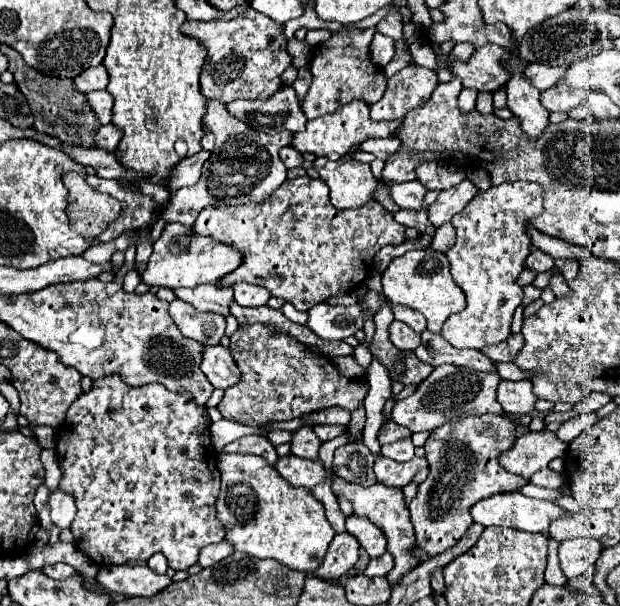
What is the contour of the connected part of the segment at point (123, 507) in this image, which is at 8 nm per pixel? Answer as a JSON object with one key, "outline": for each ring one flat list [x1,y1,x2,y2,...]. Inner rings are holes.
{"outline":[[105,376,105,378,93,380,91,390,83,392,69,408,65,422,59,426,57,448,55,448,57,458,59,458,59,468,63,472,59,488,73,494,75,504,77,504,77,516,71,522,75,546,99,566,125,564,129,560,147,560,147,556,155,554,155,552,161,552,169,560,169,566,173,570,189,570,193,564,197,564,201,548,205,548,207,544,213,544,213,542,221,542,225,538,225,528,215,516,215,500,217,500,217,492,219,492,221,474,217,472,217,458,215,458,217,452,211,444,209,426,211,426,211,418,209,418,205,406,199,406,195,402,193,394,189,394,189,392,185,392,185,394,169,392,161,384,145,384,145,386,133,388,133,386,127,386,119,376]]}

